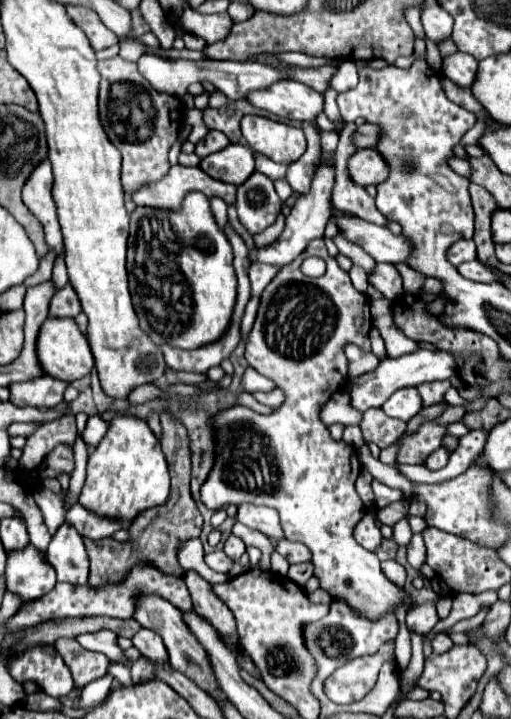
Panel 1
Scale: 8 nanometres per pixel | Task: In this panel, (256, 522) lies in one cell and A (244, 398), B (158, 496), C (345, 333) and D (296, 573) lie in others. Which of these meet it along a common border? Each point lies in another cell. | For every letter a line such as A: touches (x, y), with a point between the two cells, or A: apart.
A: apart
B: apart
C: touches (272, 508)
D: apart

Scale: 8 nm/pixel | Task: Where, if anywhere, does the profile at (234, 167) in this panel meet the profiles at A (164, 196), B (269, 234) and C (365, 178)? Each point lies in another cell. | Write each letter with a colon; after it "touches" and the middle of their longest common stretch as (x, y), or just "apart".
A: touches (216, 178)
B: apart
C: apart

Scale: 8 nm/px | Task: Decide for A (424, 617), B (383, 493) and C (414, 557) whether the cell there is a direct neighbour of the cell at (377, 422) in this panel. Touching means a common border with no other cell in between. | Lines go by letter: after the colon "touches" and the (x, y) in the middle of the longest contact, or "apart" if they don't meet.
A: apart
B: apart
C: apart

